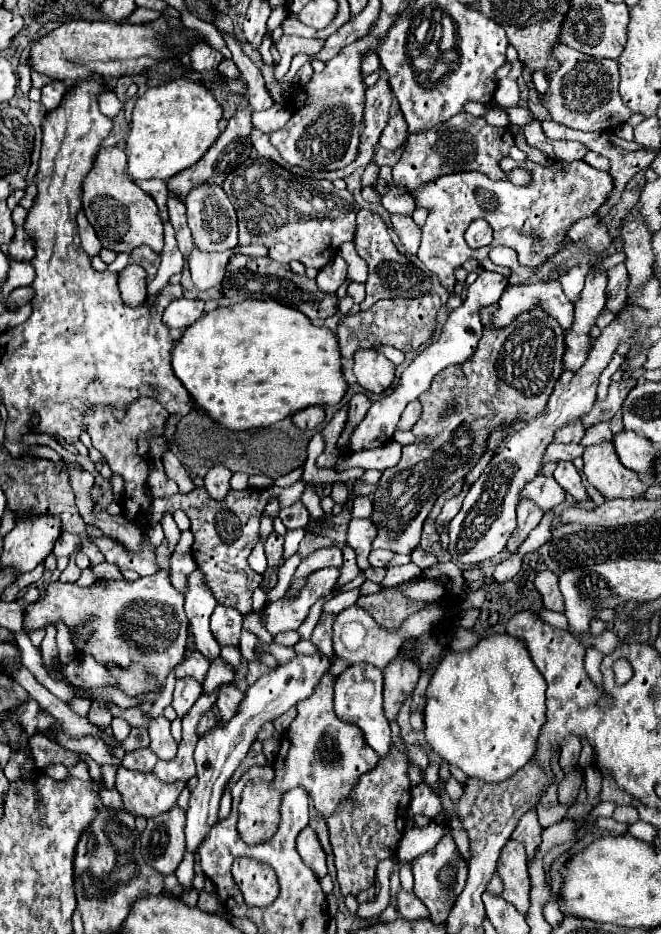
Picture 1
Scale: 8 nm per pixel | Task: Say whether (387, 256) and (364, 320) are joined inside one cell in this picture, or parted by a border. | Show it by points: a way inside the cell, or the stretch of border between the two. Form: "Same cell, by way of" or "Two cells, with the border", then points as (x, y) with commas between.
Two cells, with the border (361, 311), (368, 311), (375, 303), (377, 303), (377, 301), (380, 301), (381, 299), (416, 299), (423, 297), (423, 295), (433, 292)

